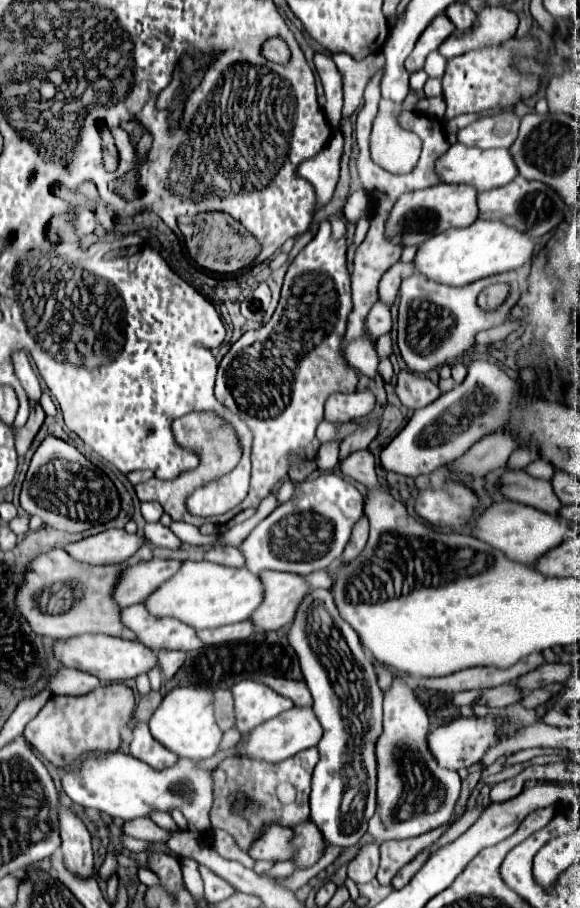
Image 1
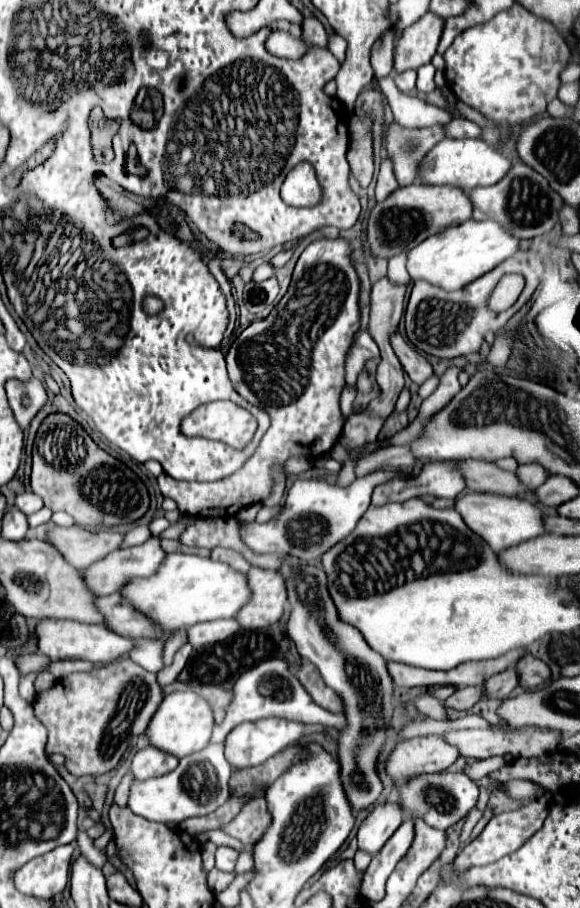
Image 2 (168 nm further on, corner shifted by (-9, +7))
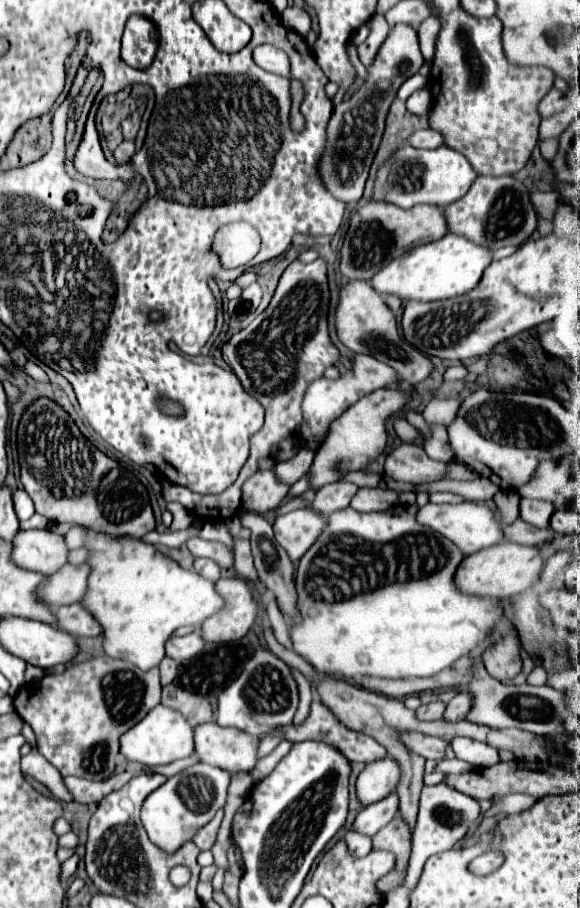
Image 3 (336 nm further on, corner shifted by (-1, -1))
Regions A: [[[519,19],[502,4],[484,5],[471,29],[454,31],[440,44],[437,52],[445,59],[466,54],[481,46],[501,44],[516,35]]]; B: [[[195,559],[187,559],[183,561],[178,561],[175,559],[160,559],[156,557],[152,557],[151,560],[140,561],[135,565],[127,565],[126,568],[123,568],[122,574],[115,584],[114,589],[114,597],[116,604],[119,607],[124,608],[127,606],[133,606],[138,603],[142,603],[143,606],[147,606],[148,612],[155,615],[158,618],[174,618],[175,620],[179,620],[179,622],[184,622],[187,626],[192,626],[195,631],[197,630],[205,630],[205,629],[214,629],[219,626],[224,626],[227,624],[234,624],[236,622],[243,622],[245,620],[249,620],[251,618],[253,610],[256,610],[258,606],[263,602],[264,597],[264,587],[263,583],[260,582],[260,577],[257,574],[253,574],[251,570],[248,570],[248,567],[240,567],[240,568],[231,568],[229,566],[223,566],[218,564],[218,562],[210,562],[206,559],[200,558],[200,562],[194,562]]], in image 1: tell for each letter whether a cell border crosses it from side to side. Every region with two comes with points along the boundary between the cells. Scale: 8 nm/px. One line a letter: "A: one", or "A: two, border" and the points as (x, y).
A: one
B: two, border (181, 561), (175, 572), (141, 602)

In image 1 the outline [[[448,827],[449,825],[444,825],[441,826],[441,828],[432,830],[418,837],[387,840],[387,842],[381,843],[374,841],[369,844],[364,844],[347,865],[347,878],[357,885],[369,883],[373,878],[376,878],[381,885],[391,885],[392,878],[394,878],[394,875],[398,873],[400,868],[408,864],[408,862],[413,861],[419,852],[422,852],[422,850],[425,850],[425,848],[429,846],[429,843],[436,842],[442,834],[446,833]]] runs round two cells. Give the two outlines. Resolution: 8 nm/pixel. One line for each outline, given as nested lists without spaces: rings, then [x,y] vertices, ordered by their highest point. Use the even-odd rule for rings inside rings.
[[[449,825],[427,832],[418,837],[387,840],[381,842],[379,867],[376,879],[381,885],[391,885],[392,878],[400,868],[413,861],[414,857],[425,850],[429,843],[436,842],[442,834],[446,833]]]
[[[377,841],[364,844],[347,865],[347,878],[357,885],[371,882],[376,877],[379,867],[380,845]]]

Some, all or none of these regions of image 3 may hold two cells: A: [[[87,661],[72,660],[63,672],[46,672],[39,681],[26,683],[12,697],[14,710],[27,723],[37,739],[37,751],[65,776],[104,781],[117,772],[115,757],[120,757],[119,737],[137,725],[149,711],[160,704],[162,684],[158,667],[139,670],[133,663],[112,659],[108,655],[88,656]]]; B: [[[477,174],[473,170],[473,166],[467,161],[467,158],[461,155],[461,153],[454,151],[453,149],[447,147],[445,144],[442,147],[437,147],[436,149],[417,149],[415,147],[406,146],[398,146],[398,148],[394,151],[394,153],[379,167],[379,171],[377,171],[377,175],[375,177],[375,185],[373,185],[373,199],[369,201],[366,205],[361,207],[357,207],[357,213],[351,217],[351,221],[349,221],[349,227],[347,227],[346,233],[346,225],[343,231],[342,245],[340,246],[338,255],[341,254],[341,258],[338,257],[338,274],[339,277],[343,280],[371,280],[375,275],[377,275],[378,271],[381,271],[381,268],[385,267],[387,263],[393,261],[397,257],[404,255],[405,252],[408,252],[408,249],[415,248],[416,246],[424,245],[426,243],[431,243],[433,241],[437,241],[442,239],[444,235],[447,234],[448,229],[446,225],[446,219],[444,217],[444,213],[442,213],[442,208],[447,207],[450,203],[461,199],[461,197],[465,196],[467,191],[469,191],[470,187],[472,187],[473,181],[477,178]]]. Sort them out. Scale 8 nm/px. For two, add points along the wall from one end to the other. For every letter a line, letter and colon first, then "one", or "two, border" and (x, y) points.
A: one
B: two, border (372, 200), (391, 202), (403, 208), (420, 203), (435, 204), (441, 208)

